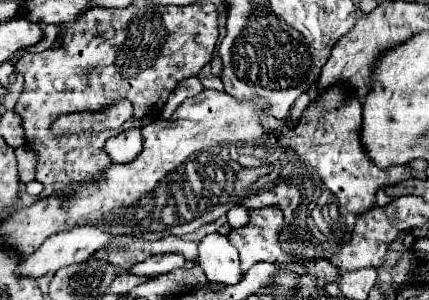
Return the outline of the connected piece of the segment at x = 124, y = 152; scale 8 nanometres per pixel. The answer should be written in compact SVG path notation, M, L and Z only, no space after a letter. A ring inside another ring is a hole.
M139 128L121 132L119 136L113 136L105 142L105 152L111 158L113 164L125 164L129 160L133 160L137 154L141 154L141 146L143 146L143 138Z

